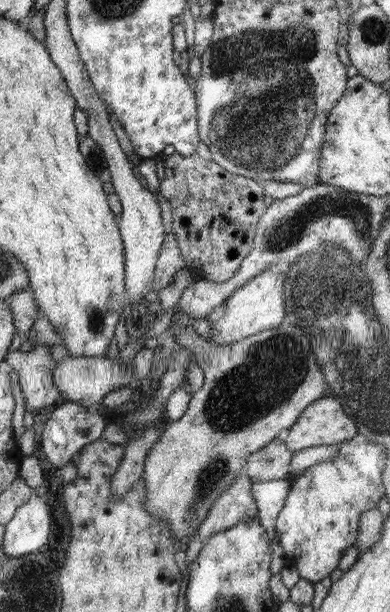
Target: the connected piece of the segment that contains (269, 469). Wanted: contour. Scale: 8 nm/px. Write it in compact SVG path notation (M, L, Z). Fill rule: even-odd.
M274 438L268 446L253 453L248 459L245 472L252 480L274 481L290 478L291 459L294 453L287 444Z

